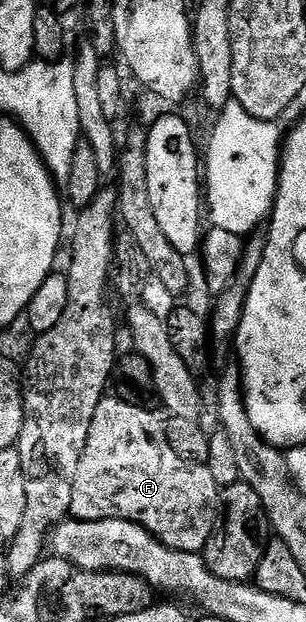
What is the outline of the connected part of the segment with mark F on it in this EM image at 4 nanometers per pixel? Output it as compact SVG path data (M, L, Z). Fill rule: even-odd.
M103 398L100 406L96 406L96 414L92 414L92 426L88 430L88 442L84 442L84 454L80 454L80 470L76 470L76 482L72 486L70 516L75 520L131 520L133 524L147 528L159 542L172 550L201 553L210 541L215 523L220 516L220 489L205 464L184 462L176 455L176 450L172 450L172 446L168 446L163 421L161 419L158 421L153 416L154 414L151 409L132 406L117 398Z

